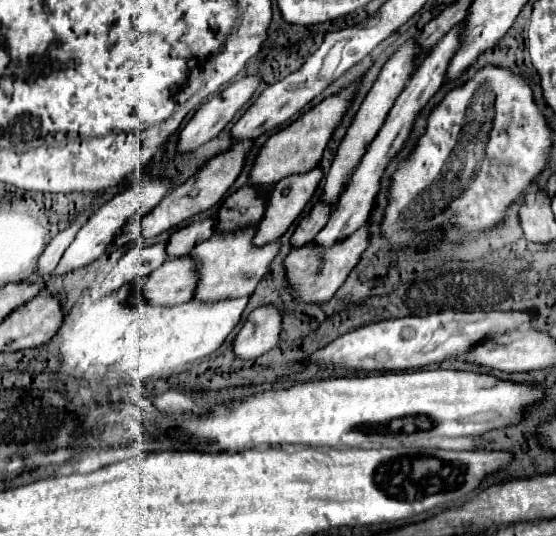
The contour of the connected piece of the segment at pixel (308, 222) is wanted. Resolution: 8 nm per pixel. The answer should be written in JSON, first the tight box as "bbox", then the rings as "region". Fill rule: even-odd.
{"bbox":[292,201,334,247],"region":[[[318,201],[314,205],[314,209],[310,211],[310,215],[304,217],[300,221],[300,225],[296,227],[296,231],[292,235],[292,247],[306,245],[306,241],[312,241],[316,237],[316,233],[322,231],[324,225],[328,223],[328,217],[330,217],[332,211],[334,211],[334,205],[328,205],[324,201]]]}

